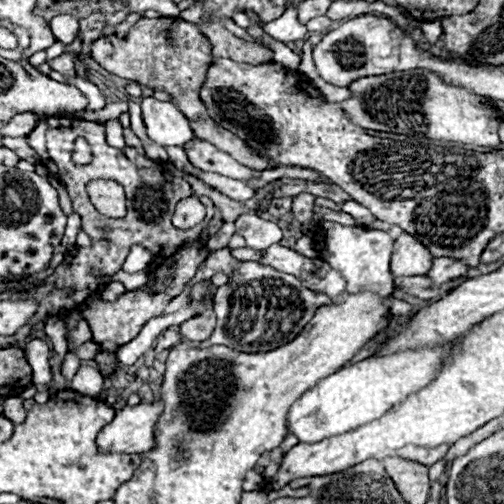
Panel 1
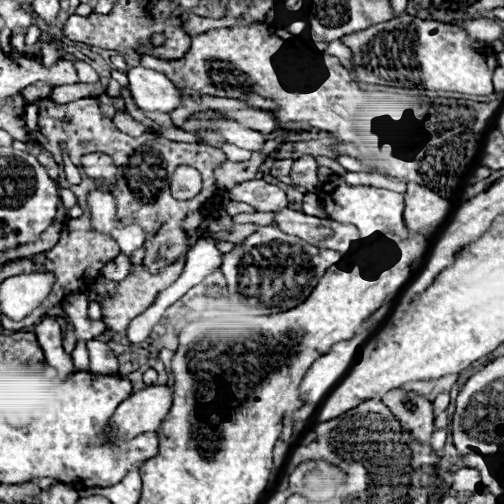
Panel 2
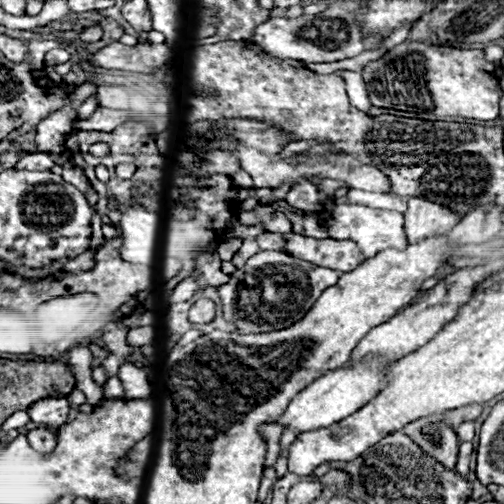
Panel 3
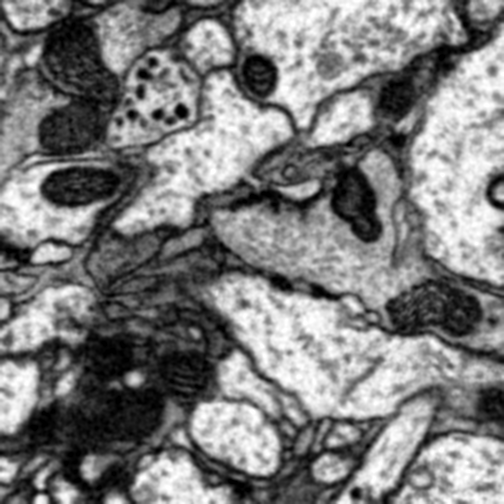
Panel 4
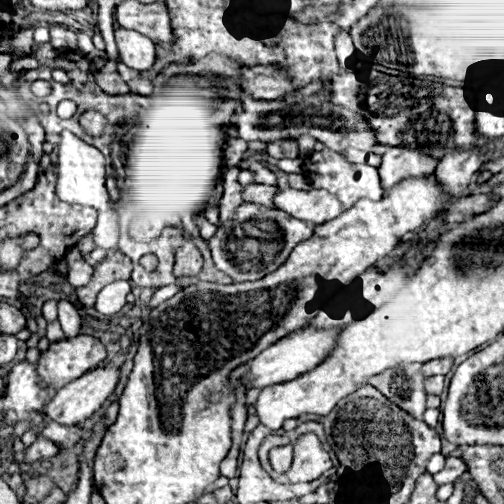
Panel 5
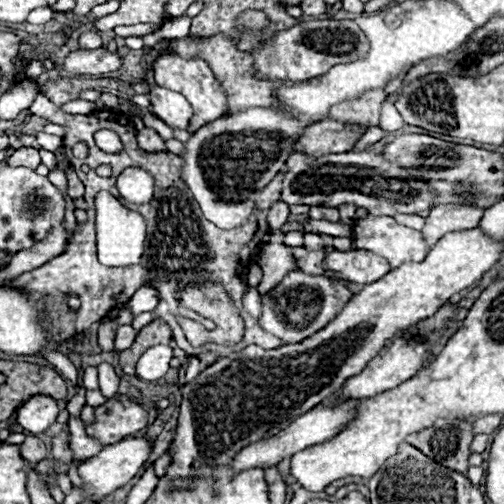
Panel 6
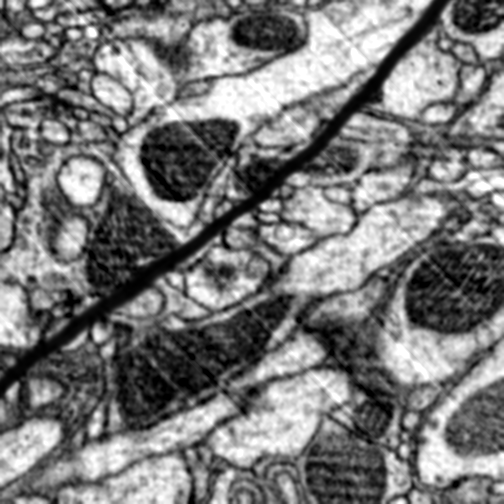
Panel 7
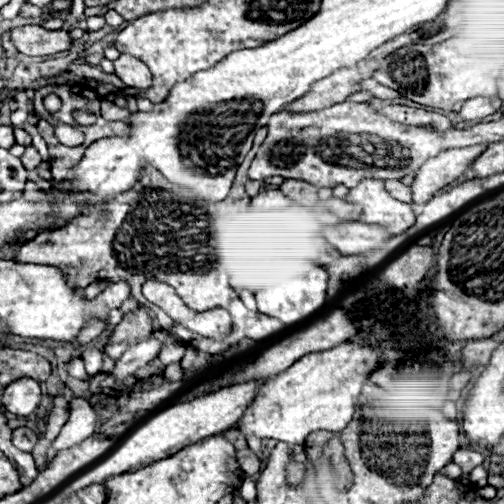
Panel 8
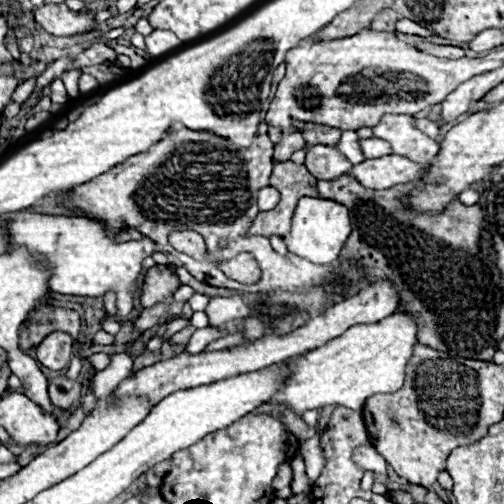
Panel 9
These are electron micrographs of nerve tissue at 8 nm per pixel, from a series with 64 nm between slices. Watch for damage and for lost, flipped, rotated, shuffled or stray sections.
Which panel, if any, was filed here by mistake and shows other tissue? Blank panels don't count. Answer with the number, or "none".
4

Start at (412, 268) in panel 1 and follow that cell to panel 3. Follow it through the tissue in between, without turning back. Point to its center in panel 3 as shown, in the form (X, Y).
(424, 219)

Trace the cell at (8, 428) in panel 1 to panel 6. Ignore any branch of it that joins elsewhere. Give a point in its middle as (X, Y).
(34, 451)

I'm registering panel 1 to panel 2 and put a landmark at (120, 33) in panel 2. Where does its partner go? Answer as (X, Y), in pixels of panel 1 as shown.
(135, 60)

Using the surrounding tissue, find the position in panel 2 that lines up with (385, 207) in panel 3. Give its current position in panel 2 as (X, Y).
(386, 188)

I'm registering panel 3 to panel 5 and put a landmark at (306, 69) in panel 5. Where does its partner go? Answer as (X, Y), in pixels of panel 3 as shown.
(322, 117)

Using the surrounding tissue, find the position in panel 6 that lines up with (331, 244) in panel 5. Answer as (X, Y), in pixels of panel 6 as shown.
(372, 306)

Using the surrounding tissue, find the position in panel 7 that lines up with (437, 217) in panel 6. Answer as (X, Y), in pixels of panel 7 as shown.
(360, 190)

